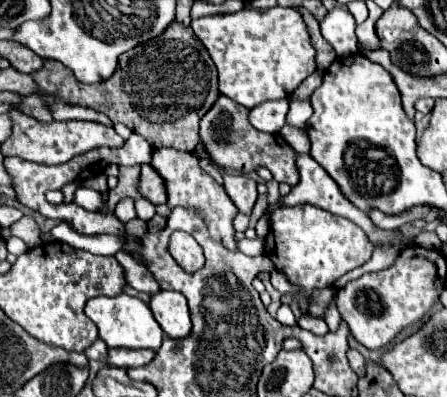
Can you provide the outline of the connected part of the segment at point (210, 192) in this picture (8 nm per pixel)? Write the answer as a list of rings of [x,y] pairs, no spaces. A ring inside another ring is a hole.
[[[160,148],[160,150],[154,150],[154,156],[152,156],[150,164],[154,164],[156,172],[164,178],[166,190],[168,190],[168,202],[162,204],[162,206],[156,206],[156,212],[160,216],[168,216],[174,206],[196,208],[196,212],[200,212],[204,224],[208,226],[210,238],[218,240],[226,250],[238,250],[236,230],[234,230],[234,224],[232,224],[238,210],[236,210],[234,202],[228,198],[224,186],[218,184],[208,172],[202,170],[200,160],[198,160],[196,154],[180,152],[180,150],[172,150],[172,148]]]

